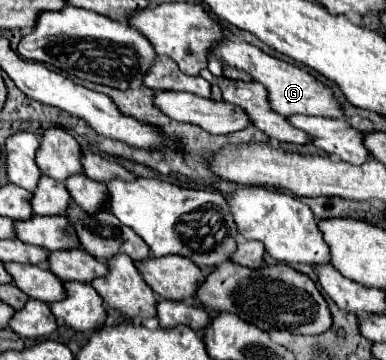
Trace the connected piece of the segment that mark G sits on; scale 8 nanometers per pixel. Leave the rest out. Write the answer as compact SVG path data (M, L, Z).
M224 36L210 52L208 52L208 70L216 76L222 76L224 68L236 68L252 76L252 80L260 82L268 90L268 102L270 108L282 116L292 114L310 114L310 116L328 116L328 118L340 118L342 110L340 104L334 100L330 90L320 84L312 74L308 74L304 68L298 68L296 64L284 62L280 58L264 54L260 48L248 44L248 42L236 42L228 36Z

